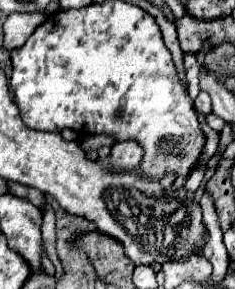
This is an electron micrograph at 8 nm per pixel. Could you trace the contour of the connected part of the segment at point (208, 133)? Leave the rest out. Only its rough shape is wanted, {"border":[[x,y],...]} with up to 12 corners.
{"border":[[202,114],[197,117],[206,137],[203,165],[217,151],[219,134],[208,126]]}

